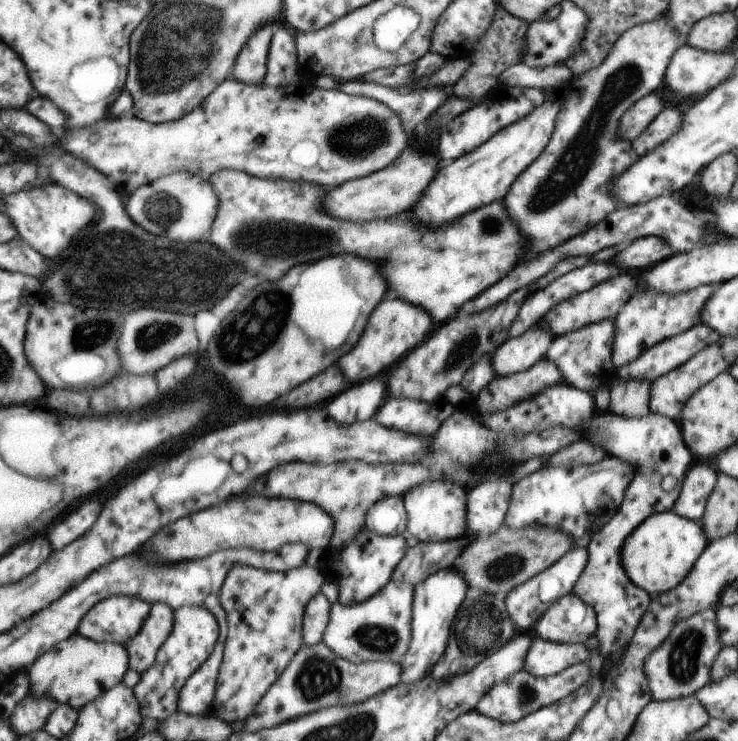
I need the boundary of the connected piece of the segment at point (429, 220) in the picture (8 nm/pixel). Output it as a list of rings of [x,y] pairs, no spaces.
[[[558,87],[549,88],[545,91],[543,104],[532,113],[506,129],[499,130],[490,141],[483,142],[478,149],[471,150],[471,153],[443,166],[442,170],[437,170],[435,180],[429,184],[431,190],[427,190],[427,198],[423,198],[423,202],[419,202],[419,206],[415,206],[413,210],[415,218],[419,218],[419,222],[427,226],[441,226],[487,204],[502,201],[513,180],[545,148],[555,124],[555,116],[562,109],[563,94],[559,94],[558,90]]]

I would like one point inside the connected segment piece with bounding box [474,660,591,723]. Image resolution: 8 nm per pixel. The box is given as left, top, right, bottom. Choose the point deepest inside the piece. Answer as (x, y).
(508, 701)

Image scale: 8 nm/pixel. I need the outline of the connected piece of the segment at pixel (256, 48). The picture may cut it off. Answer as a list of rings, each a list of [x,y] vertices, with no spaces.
[[[269,22],[267,26],[259,28],[251,41],[247,42],[247,46],[241,50],[238,62],[235,62],[234,67],[234,78],[237,78],[238,82],[265,86],[265,76],[267,76],[267,64],[274,32],[275,24]]]

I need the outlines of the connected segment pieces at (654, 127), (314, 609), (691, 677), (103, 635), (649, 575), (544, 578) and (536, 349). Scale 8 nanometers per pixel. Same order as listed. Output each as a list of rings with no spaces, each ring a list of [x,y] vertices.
[[[671,104],[663,113],[657,114],[649,125],[635,140],[631,140],[631,148],[635,148],[635,154],[643,156],[647,152],[651,152],[653,148],[657,148],[659,144],[663,144],[671,134],[675,134],[681,126],[683,114],[682,108],[673,108]]]
[[[318,593],[307,606],[303,622],[303,644],[316,646],[322,641],[322,635],[329,621],[330,604],[325,596]]]
[[[713,607],[675,622],[667,638],[643,660],[643,676],[647,678],[653,700],[665,701],[687,697],[693,695],[701,686],[706,686],[710,680],[714,660],[722,648],[717,628],[717,612]]]
[[[114,595],[97,604],[83,618],[78,634],[97,642],[117,642],[126,646],[141,632],[151,606],[135,596]]]
[[[675,511],[656,513],[647,517],[631,532],[631,538],[623,542],[623,570],[627,570],[627,578],[631,578],[631,583],[635,582],[634,586],[643,586],[647,595],[667,593],[689,574],[706,544],[706,532],[700,523],[682,518]]]
[[[571,548],[563,554],[559,561],[549,566],[542,573],[537,574],[530,580],[523,582],[522,585],[515,586],[506,596],[503,597],[505,611],[514,625],[516,632],[524,632],[533,622],[536,622],[550,604],[558,601],[560,597],[570,594],[574,589],[575,582],[582,576],[583,570],[589,561],[587,548]]]
[[[543,326],[532,327],[517,337],[509,336],[502,346],[491,353],[491,372],[499,377],[527,370],[545,358],[553,338],[555,336]]]

